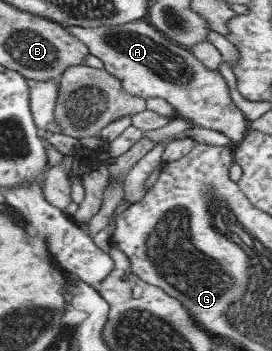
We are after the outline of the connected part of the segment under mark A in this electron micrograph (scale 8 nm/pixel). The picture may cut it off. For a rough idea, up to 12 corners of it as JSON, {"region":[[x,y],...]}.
{"region":[[145,19],[62,25],[121,87],[237,145],[226,82]]}

